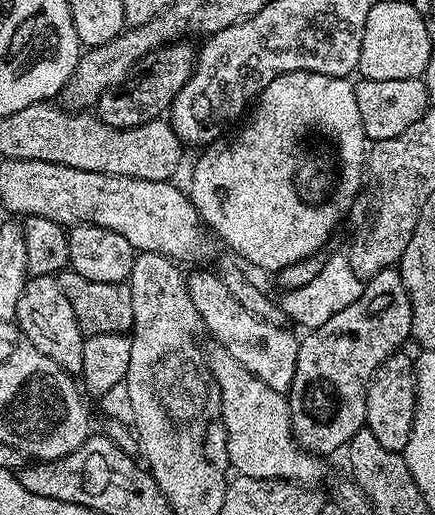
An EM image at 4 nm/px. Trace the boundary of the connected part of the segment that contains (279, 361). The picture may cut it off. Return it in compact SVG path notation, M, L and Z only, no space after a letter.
M194 272L186 276L188 298L192 298L192 306L196 306L196 314L203 329L214 335L214 344L228 350L240 366L244 366L256 378L260 378L272 390L283 394L289 393L290 383L296 374L296 358L298 357L299 337L285 332L285 327L269 324L244 310L236 298L224 286L222 279L208 272Z

